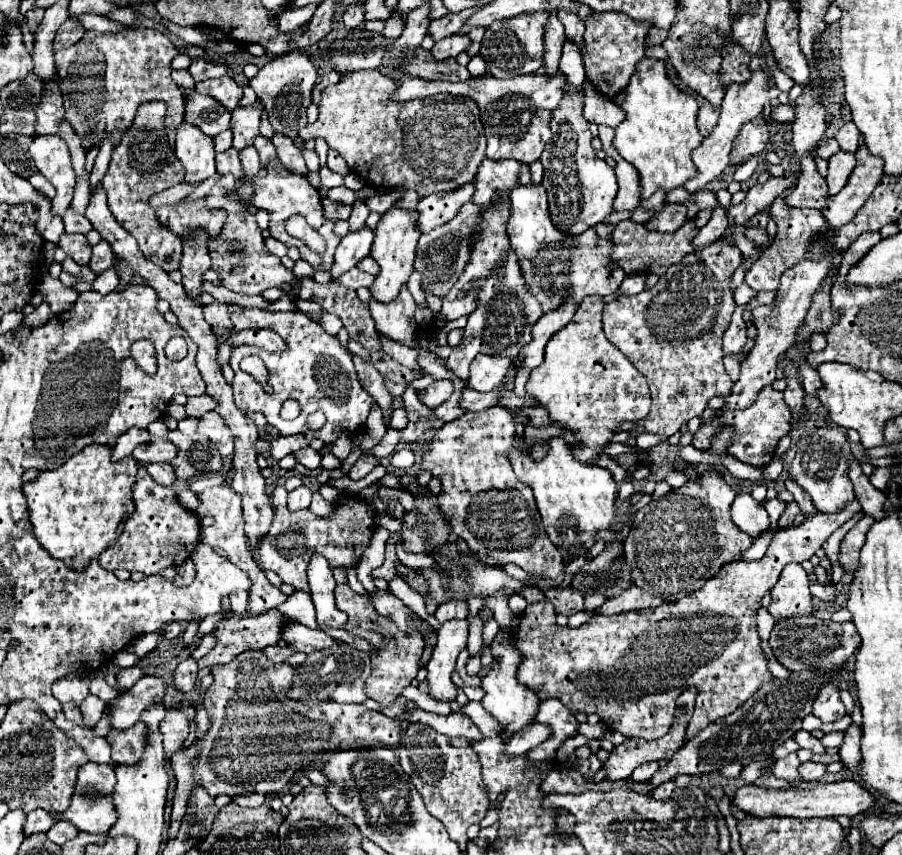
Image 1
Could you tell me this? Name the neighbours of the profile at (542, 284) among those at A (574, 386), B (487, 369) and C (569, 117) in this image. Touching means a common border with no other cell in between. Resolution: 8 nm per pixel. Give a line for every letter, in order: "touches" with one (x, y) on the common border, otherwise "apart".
A: touches (590, 295)
B: apart
C: touches (551, 220)

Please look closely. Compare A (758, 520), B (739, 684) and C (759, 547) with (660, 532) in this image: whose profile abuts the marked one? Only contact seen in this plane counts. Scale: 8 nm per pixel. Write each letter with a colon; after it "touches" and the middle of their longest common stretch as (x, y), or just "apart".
A: touches (733, 520)
B: touches (708, 581)
C: touches (746, 548)

